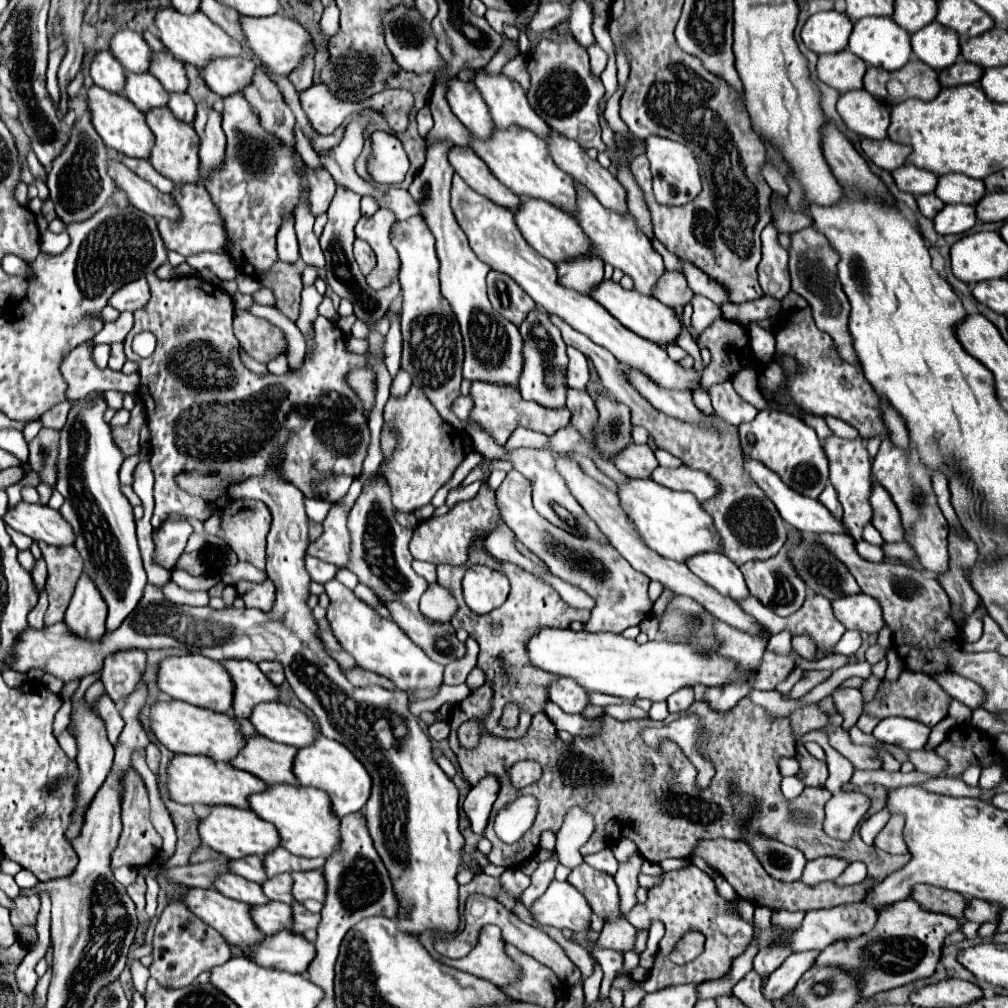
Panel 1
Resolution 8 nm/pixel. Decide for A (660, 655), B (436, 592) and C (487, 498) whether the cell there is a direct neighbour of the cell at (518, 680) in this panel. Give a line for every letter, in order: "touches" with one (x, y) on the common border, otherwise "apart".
A: touches (527, 652)
B: touches (452, 598)
C: touches (467, 554)

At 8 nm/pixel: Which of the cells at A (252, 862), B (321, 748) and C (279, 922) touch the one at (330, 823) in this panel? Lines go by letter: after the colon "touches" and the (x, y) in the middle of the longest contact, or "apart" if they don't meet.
A: apart
B: touches (325, 793)
C: apart

